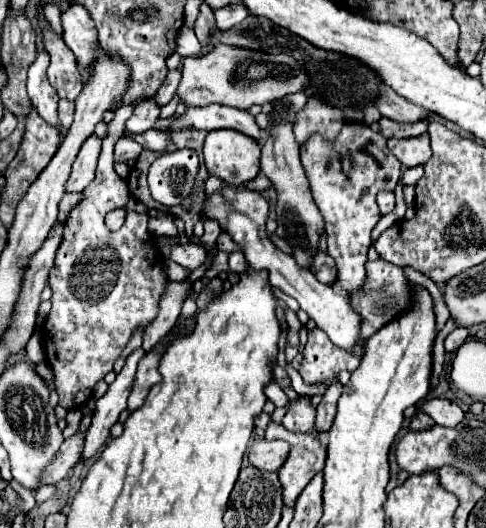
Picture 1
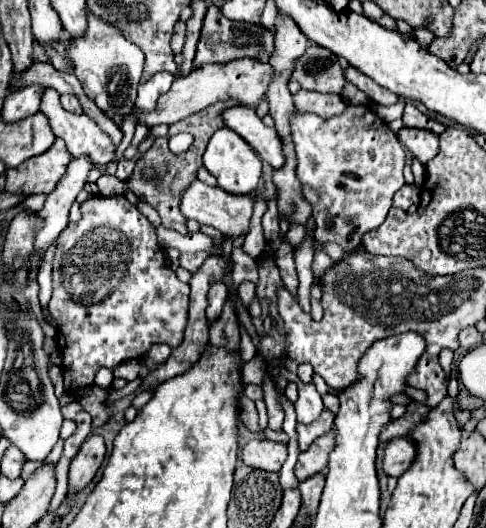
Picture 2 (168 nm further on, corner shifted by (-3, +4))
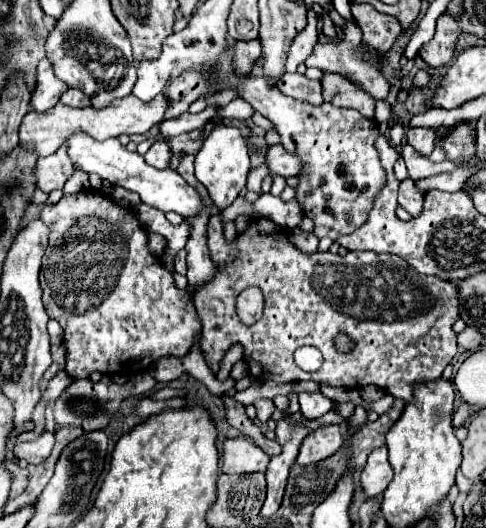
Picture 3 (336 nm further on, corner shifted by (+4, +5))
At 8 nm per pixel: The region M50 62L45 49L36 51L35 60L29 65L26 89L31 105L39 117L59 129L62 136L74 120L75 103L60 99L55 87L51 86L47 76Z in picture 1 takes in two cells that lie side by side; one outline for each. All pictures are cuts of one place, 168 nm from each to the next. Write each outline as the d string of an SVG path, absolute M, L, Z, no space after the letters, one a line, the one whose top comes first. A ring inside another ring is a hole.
M45 49L36 51L35 60L29 65L26 89L31 105L38 112L39 117L59 129L62 136L67 130L60 125L58 120L60 98L47 76L47 67L49 67L50 62L50 57L48 57L48 52Z
M59 99L58 120L66 130L70 128L74 120L75 103L70 100Z

